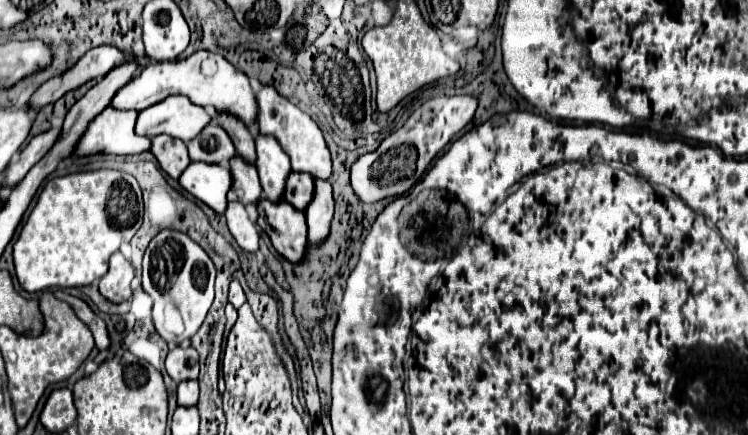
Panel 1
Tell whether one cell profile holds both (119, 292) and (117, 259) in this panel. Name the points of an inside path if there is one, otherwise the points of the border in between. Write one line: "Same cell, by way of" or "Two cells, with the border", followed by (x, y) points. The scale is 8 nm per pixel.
Same cell, by way of (122, 286)

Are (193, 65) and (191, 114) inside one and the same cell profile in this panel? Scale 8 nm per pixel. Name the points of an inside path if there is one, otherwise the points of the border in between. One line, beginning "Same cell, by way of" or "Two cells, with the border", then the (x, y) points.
Two cells, with the border (139, 113), (142, 110), (147, 110), (150, 106), (156, 105), (158, 102), (163, 102), (164, 98), (175, 95), (188, 97), (194, 104), (208, 109)

